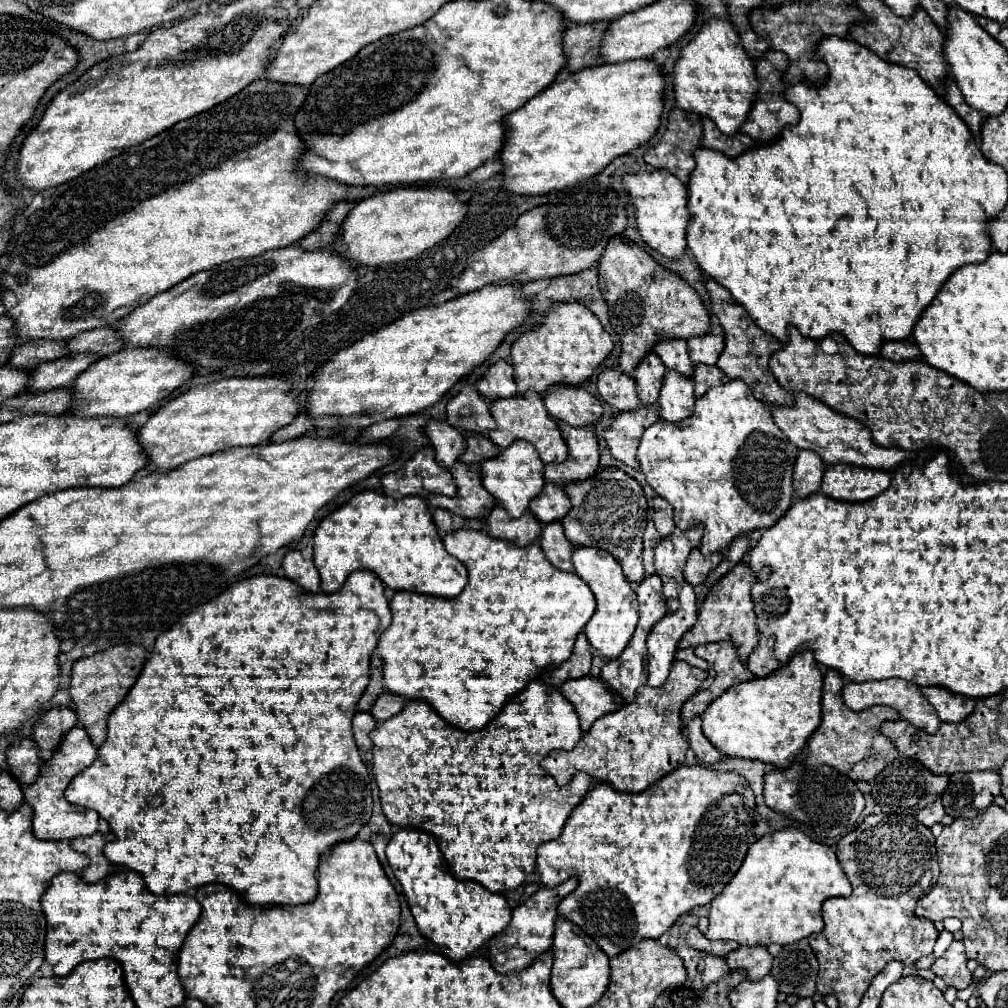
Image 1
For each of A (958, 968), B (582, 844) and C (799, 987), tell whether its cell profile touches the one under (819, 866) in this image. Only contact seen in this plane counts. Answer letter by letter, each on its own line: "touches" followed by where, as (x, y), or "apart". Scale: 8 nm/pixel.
A: apart
B: touches (735, 873)
C: touches (794, 942)

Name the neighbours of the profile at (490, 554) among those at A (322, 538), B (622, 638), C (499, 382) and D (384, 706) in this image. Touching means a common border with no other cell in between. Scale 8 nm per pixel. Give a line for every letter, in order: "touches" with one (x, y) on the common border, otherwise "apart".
A: touches (438, 596)
B: touches (593, 596)
C: apart
D: touches (397, 694)

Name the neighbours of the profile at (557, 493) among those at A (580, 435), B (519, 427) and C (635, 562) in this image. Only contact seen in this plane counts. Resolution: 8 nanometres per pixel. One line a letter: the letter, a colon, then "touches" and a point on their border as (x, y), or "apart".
A: touches (555, 484)
B: apart
C: touches (570, 503)

